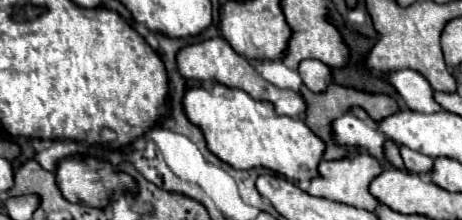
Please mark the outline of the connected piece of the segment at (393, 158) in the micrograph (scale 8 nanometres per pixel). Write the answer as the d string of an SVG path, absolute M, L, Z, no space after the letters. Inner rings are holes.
M385 141L385 159L389 165L393 165L395 169L401 169L401 171L407 171L403 161L401 161L401 153L399 153L399 145L393 143L393 141Z

